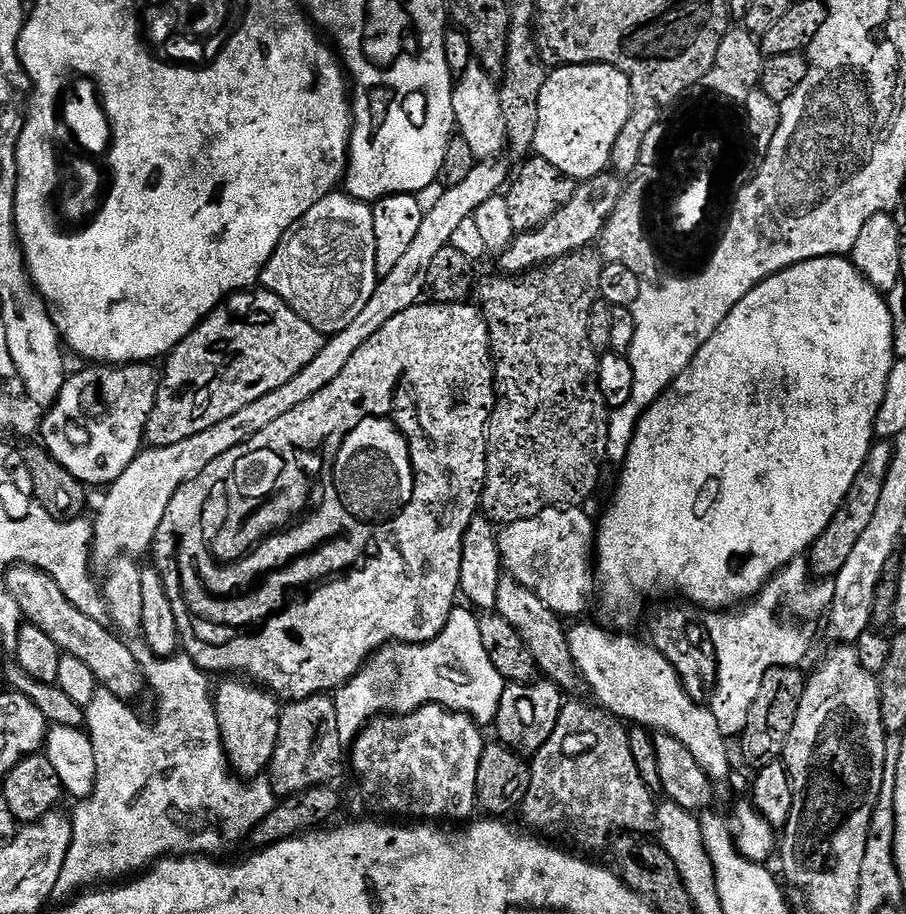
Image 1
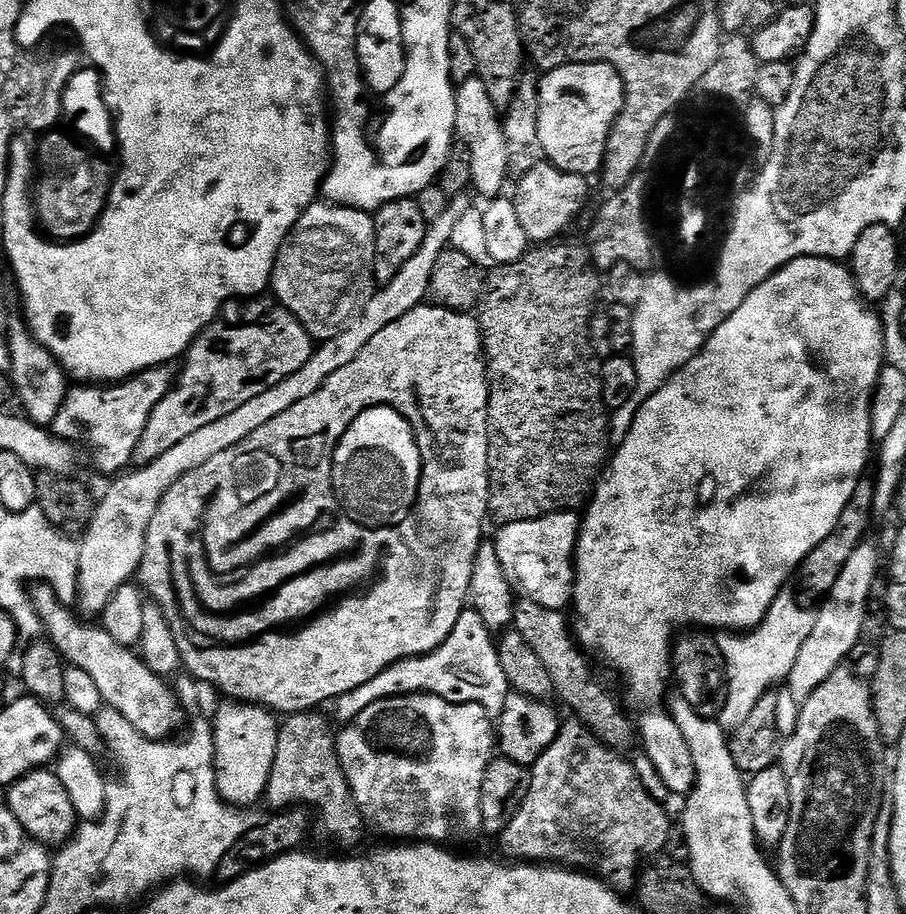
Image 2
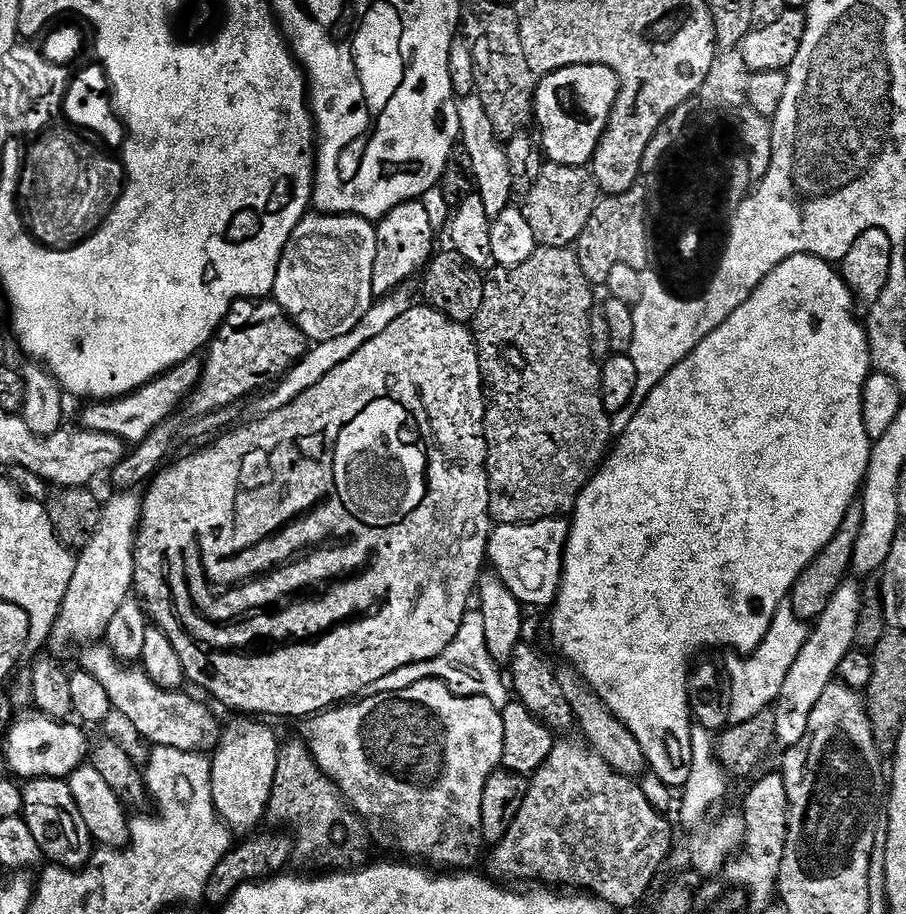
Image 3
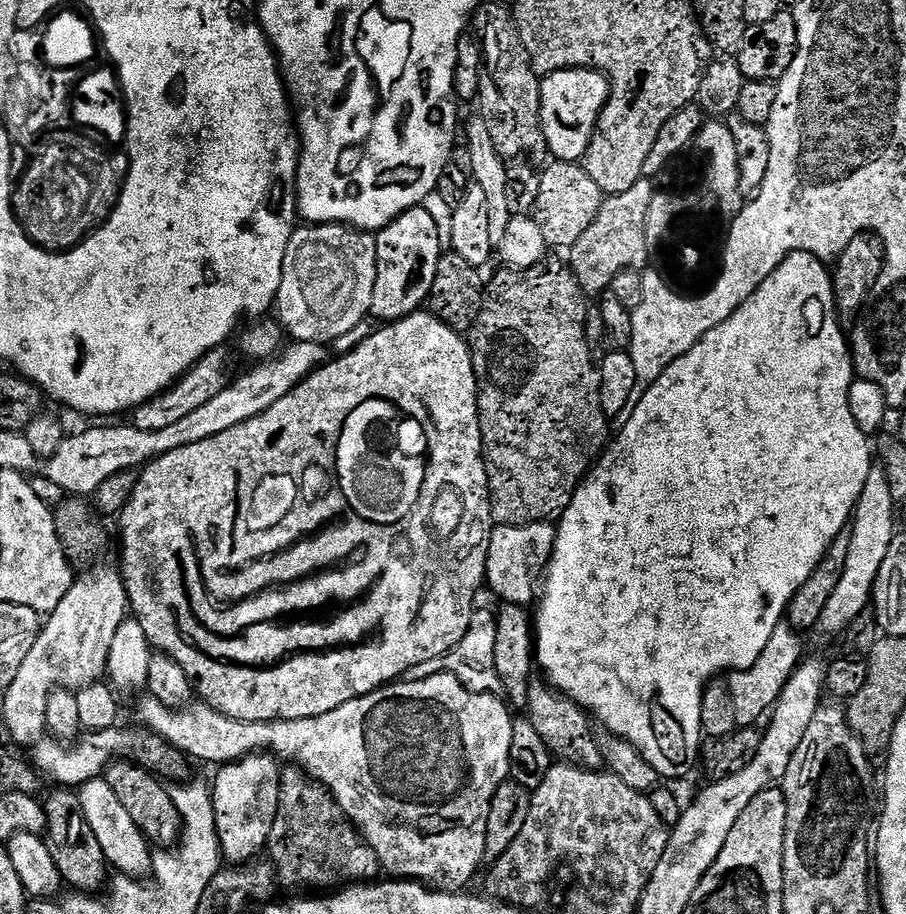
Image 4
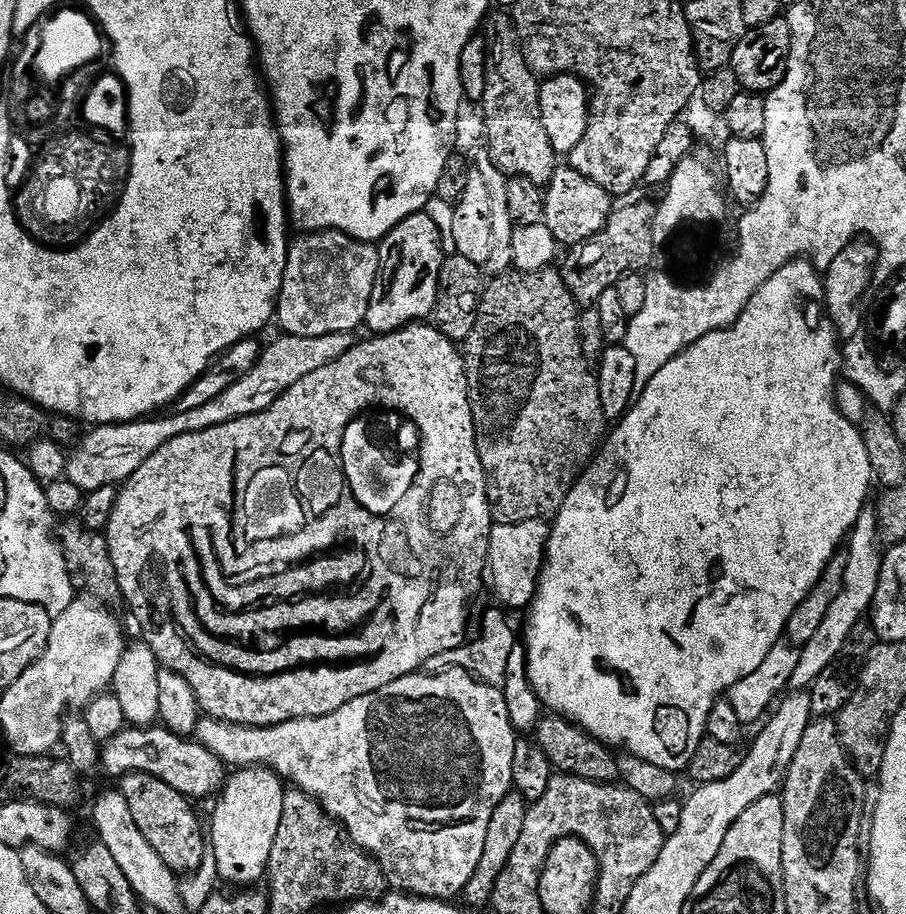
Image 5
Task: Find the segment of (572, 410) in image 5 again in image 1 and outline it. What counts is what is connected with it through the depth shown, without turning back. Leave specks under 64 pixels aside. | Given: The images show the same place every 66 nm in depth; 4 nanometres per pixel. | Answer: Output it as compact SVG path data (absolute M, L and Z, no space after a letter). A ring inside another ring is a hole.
M595 247L579 248L576 252L566 254L543 268L534 268L518 276L496 274L493 280L488 280L478 288L480 300L478 307L488 323L488 337L492 343L492 358L494 361L494 383L496 386L496 405L492 411L492 421L488 423L488 473L484 479L484 495L482 497L482 512L493 524L503 526L522 522L526 518L534 518L547 508L579 508L596 492L600 484L600 471L604 468L604 459L610 455L608 447L608 417L610 409L604 403L602 390L598 386L598 366L600 356L590 346L590 310L600 299L600 283L605 261Z

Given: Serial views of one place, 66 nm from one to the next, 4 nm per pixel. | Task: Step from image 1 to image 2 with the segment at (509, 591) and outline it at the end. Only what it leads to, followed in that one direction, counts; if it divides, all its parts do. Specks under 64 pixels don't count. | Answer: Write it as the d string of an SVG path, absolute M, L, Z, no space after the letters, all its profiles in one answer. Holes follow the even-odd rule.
M521 599L516 605L516 613L512 616L514 630L526 638L530 650L538 654L542 666L550 673L550 682L555 699L560 699L568 708L573 708L575 719L596 735L608 748L615 752L627 753L627 748L632 743L637 743L638 732L628 721L628 716L616 705L611 694L596 681L592 668L588 665L589 657L582 651L573 629L570 627L570 620L564 612L546 610L546 606L538 606L538 602L530 602Z

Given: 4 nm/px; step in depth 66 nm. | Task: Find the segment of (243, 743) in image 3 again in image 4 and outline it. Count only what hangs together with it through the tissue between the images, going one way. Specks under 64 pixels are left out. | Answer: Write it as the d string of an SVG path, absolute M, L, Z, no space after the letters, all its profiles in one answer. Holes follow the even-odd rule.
M271 754L244 756L217 771L220 773L216 776L216 785L211 785L210 791L216 815L216 833L220 839L220 855L229 865L247 864L265 851L268 835L278 814L281 771L277 757Z

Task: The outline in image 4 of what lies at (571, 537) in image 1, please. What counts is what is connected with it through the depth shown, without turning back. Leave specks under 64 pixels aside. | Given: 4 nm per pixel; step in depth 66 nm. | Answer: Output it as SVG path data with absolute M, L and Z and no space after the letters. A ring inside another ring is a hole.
M548 522L522 526L502 524L493 527L486 562L486 584L489 589L492 587L493 594L500 602L521 606L537 603L542 581L547 577L548 565L552 562L555 541L556 529Z

